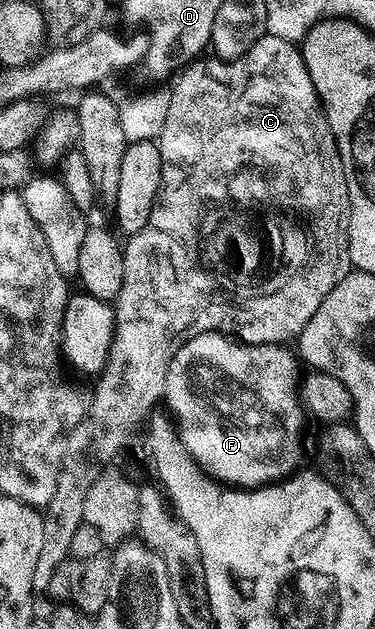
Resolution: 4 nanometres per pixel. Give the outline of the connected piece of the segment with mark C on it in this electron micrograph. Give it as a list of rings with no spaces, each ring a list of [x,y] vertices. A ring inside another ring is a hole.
[[[264,33],[259,40],[254,43],[251,48],[244,53],[241,57],[237,57],[236,59],[229,59],[229,60],[222,60],[218,57],[210,57],[211,59],[207,59],[208,57],[199,57],[194,61],[186,64],[178,72],[179,80],[175,83],[175,88],[170,88],[169,91],[169,109],[165,113],[165,125],[161,129],[161,133],[159,134],[159,138],[157,140],[159,144],[159,152],[161,153],[161,185],[159,186],[159,202],[153,205],[153,213],[149,213],[149,221],[145,225],[145,229],[141,229],[141,233],[137,233],[136,235],[130,236],[126,240],[125,246],[122,248],[123,259],[124,259],[124,280],[121,281],[121,289],[119,291],[119,295],[113,300],[113,306],[115,308],[115,335],[111,338],[111,348],[109,349],[109,357],[107,358],[107,365],[103,369],[102,373],[98,376],[97,382],[99,384],[95,387],[95,395],[94,391],[93,394],[90,396],[89,404],[86,409],[85,414],[83,414],[82,421],[75,425],[71,430],[67,432],[64,436],[63,440],[63,449],[62,449],[62,468],[58,471],[57,477],[57,488],[56,492],[53,493],[53,500],[47,504],[45,508],[46,515],[43,518],[43,525],[42,525],[42,541],[41,541],[41,550],[38,553],[37,557],[37,565],[34,567],[34,573],[29,577],[29,583],[32,587],[32,590],[40,591],[40,593],[46,592],[46,589],[49,585],[49,581],[52,580],[53,573],[56,572],[57,565],[61,564],[70,556],[70,550],[72,545],[73,535],[76,533],[76,529],[79,528],[80,524],[84,522],[84,515],[86,512],[85,507],[85,500],[87,498],[87,490],[88,486],[84,483],[84,481],[89,477],[92,476],[97,470],[105,467],[105,462],[102,461],[99,455],[97,455],[95,442],[97,437],[99,437],[99,433],[101,433],[101,429],[103,429],[103,423],[109,419],[117,419],[119,421],[119,425],[121,425],[121,421],[129,421],[129,419],[133,419],[133,415],[137,417],[137,409],[135,409],[135,413],[131,413],[129,411],[129,407],[147,407],[143,411],[143,415],[148,418],[152,412],[156,410],[157,401],[163,399],[163,390],[165,389],[165,381],[167,380],[167,367],[173,361],[173,357],[177,353],[177,349],[181,349],[184,347],[189,340],[193,337],[197,337],[201,333],[205,333],[206,331],[217,331],[220,333],[226,333],[232,337],[240,337],[244,342],[247,343],[278,343],[280,345],[287,345],[290,344],[292,341],[298,340],[299,334],[305,329],[305,325],[309,325],[309,317],[313,317],[313,313],[317,313],[317,309],[319,308],[319,302],[328,295],[329,292],[334,289],[340,281],[342,281],[348,273],[353,270],[351,265],[351,258],[347,253],[347,240],[344,235],[344,227],[345,227],[345,220],[347,218],[348,213],[348,205],[347,205],[347,186],[345,185],[345,173],[343,172],[343,166],[341,165],[341,157],[339,156],[339,150],[337,149],[337,145],[335,144],[335,138],[331,136],[331,130],[327,128],[327,119],[323,115],[323,104],[319,102],[319,95],[315,91],[315,86],[313,85],[313,81],[309,77],[309,73],[307,72],[307,66],[305,65],[305,61],[303,60],[303,52],[300,50],[298,46],[294,42],[289,40],[282,40],[281,37],[275,37],[268,33]]]

